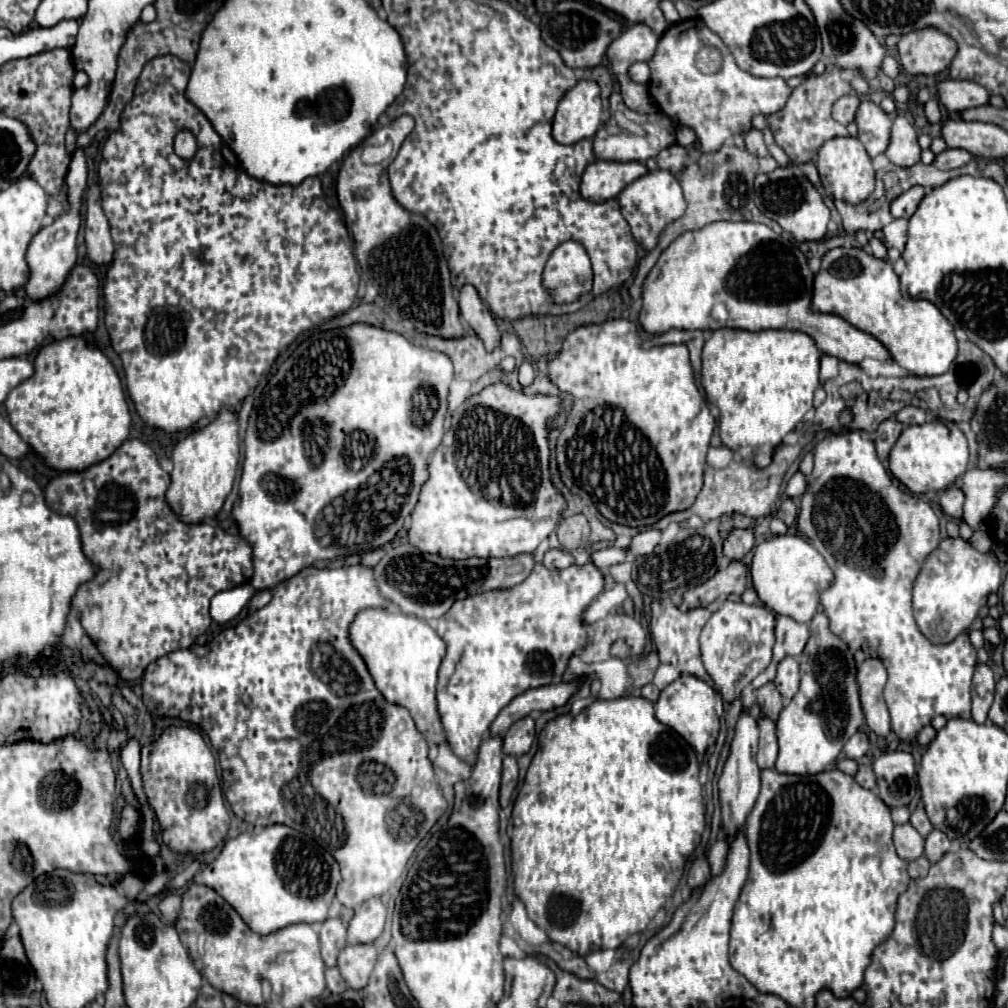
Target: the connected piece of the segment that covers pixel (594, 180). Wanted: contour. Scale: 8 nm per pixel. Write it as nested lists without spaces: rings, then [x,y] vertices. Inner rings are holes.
[[[594,161],[586,167],[582,175],[582,189],[580,195],[586,201],[604,203],[620,195],[620,191],[632,183],[636,177],[642,177],[648,173],[644,163],[630,161],[630,163],[618,163],[618,161]]]

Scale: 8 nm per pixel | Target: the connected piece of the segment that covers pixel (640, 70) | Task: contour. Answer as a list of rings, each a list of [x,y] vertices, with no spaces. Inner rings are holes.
[[[636,63],[636,65],[632,65],[630,79],[634,83],[648,83],[650,81],[650,67],[648,67],[648,63]]]

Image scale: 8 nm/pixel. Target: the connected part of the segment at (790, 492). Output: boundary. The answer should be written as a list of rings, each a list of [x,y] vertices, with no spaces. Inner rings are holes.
[[[794,473],[786,485],[786,495],[788,497],[800,497],[804,493],[804,489],[806,489],[806,477],[802,473]]]

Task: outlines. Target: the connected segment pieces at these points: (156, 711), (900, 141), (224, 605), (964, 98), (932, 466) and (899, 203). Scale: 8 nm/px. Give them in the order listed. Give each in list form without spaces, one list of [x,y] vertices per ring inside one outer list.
[[[352,565],[352,567],[340,567],[340,569],[304,567],[298,575],[272,587],[272,599],[266,607],[254,611],[252,615],[242,619],[236,627],[222,631],[208,645],[192,645],[188,649],[178,649],[178,651],[172,651],[168,655],[158,657],[156,661],[152,661],[146,667],[144,679],[142,679],[142,691],[144,691],[142,699],[144,699],[144,705],[146,705],[150,715],[180,717],[184,721],[196,723],[200,729],[206,731],[212,747],[218,751],[218,761],[222,767],[224,795],[230,801],[232,811],[240,819],[244,819],[252,825],[282,823],[282,825],[288,825],[292,829],[300,829],[302,833],[312,835],[318,845],[328,847],[328,851],[336,857],[340,871],[342,871],[342,881],[338,885],[336,897],[346,907],[356,907],[370,897],[384,895],[396,883],[396,879],[402,875],[410,855],[414,853],[418,843],[426,837],[430,827],[436,823],[436,819],[446,809],[446,799],[440,793],[432,763],[428,761],[426,739],[418,733],[410,713],[404,707],[390,705],[380,695],[380,691],[376,689],[376,685],[366,669],[364,659],[352,647],[350,637],[348,637],[348,627],[360,609],[368,609],[368,607],[384,609],[388,605],[390,605],[390,601],[380,595],[372,567],[364,567],[364,565]]]
[[[896,117],[892,125],[892,137],[890,145],[886,149],[886,157],[900,167],[912,167],[920,161],[920,145],[918,145],[918,133],[916,127],[910,125],[904,117]]]
[[[244,583],[244,585],[236,587],[236,589],[216,593],[212,597],[212,601],[210,601],[210,617],[220,625],[232,621],[248,605],[248,601],[250,601],[250,597],[254,593],[256,591],[254,591],[254,587],[250,583]]]
[[[940,81],[938,83],[940,101],[950,113],[960,113],[970,107],[986,105],[990,99],[990,93],[986,87],[974,83],[974,81]]]
[[[932,419],[924,425],[912,425],[902,431],[896,441],[888,467],[892,475],[912,493],[942,491],[950,487],[968,467],[968,441],[956,423],[948,419]]]
[[[912,187],[908,191],[904,191],[898,199],[892,201],[892,215],[894,217],[904,217],[910,219],[914,215],[914,211],[918,209],[920,201],[924,197],[924,187]]]

